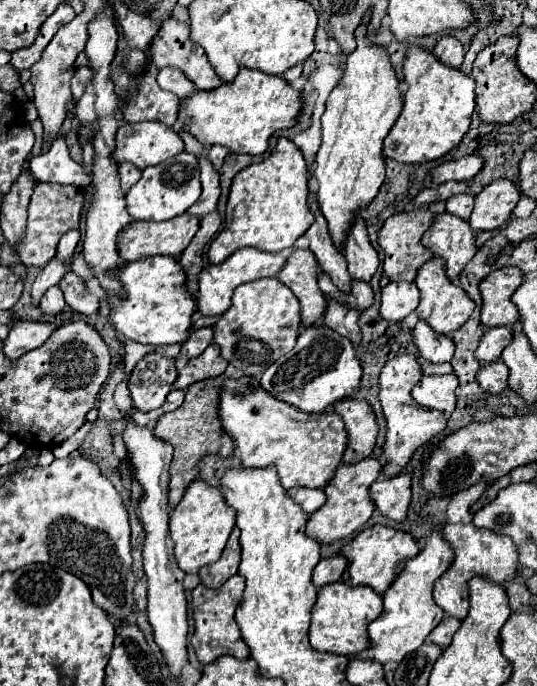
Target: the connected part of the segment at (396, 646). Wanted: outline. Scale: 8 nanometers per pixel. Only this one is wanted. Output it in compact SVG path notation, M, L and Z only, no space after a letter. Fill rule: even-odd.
M435 530L425 548L407 562L405 570L397 576L393 586L383 594L383 612L369 624L369 648L355 654L357 660L371 660L379 664L401 662L409 652L417 650L431 630L441 622L443 610L433 600L433 582L443 574L453 560L451 546L443 540L441 532Z

